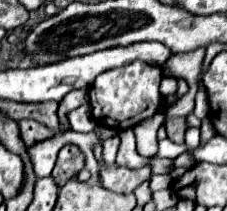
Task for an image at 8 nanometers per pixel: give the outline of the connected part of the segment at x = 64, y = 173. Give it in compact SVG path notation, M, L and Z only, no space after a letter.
M64 145L58 153L58 161L56 161L56 167L52 171L52 177L58 183L58 187L62 187L72 177L76 177L82 167L84 167L82 151L76 145Z

